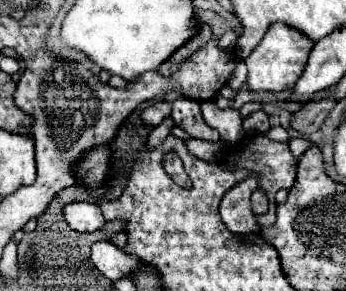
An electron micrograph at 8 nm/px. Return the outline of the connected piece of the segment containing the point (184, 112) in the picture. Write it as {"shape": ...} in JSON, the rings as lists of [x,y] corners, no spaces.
{"shape":[[[177,98],[177,100],[173,102],[171,118],[173,118],[173,122],[175,122],[179,128],[183,128],[191,138],[199,138],[199,140],[207,140],[207,142],[219,142],[217,130],[209,128],[209,126],[203,122],[199,102],[189,100],[189,98]]]}

